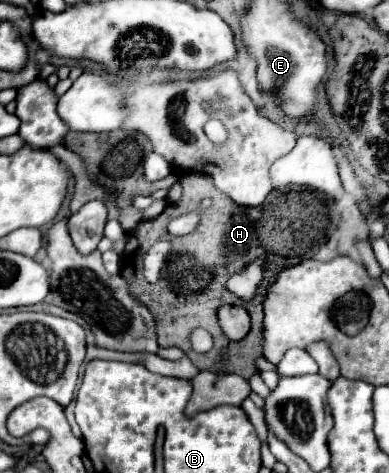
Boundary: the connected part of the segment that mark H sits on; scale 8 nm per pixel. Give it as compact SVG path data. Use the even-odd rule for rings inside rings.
M191 173L191 175L185 175L181 183L183 183L183 197L177 203L169 203L157 219L141 221L137 223L135 229L129 231L129 239L119 257L119 275L127 279L133 299L141 301L153 313L161 347L171 347L171 345L181 347L199 371L205 371L205 369L215 371L219 367L219 369L225 369L227 373L237 373L249 379L257 371L255 359L261 357L263 293L245 301L239 295L231 293L225 283L231 275L241 273L255 259L261 259L267 263L265 279L271 279L283 267L289 267L297 263L299 259L307 257L309 255L307 249L315 249L327 237L333 201L327 195L311 191L311 189L295 191L287 187L287 189L271 191L267 195L269 203L263 203L259 207L241 207L241 205L235 205L223 193L219 193L213 187L213 181L209 175ZM205 197L209 197L213 205L203 211L201 225L191 235L185 235L185 237L169 235L165 225L169 219L175 217L175 207L195 207ZM157 241L169 241L173 249L165 261L165 267L161 269L161 279L157 283L147 283L143 279L141 263L147 249ZM219 305L241 305L249 311L251 331L243 341L237 343L223 335L223 331L217 325L217 315L215 315ZM195 327L203 327L213 335L215 345L211 353L201 355L201 353L191 351L187 335ZM223 349L227 349L227 355L221 355ZM213 355L219 355L219 365L215 365Z

